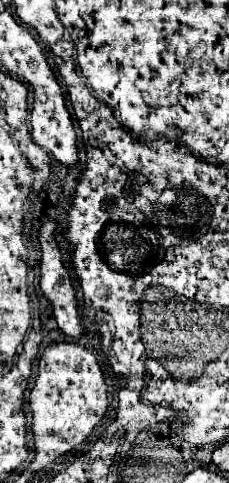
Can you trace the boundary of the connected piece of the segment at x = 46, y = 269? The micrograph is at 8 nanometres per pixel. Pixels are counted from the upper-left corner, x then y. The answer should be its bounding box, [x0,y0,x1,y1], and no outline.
[38,220,82,338]

